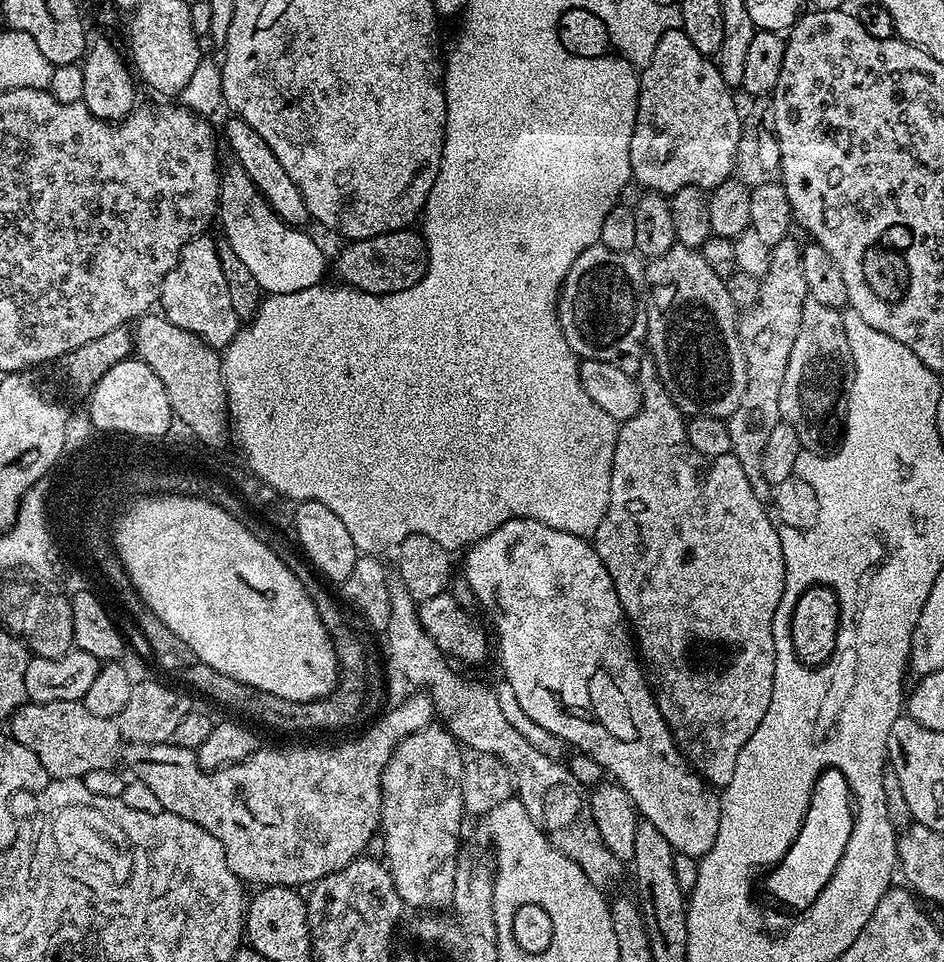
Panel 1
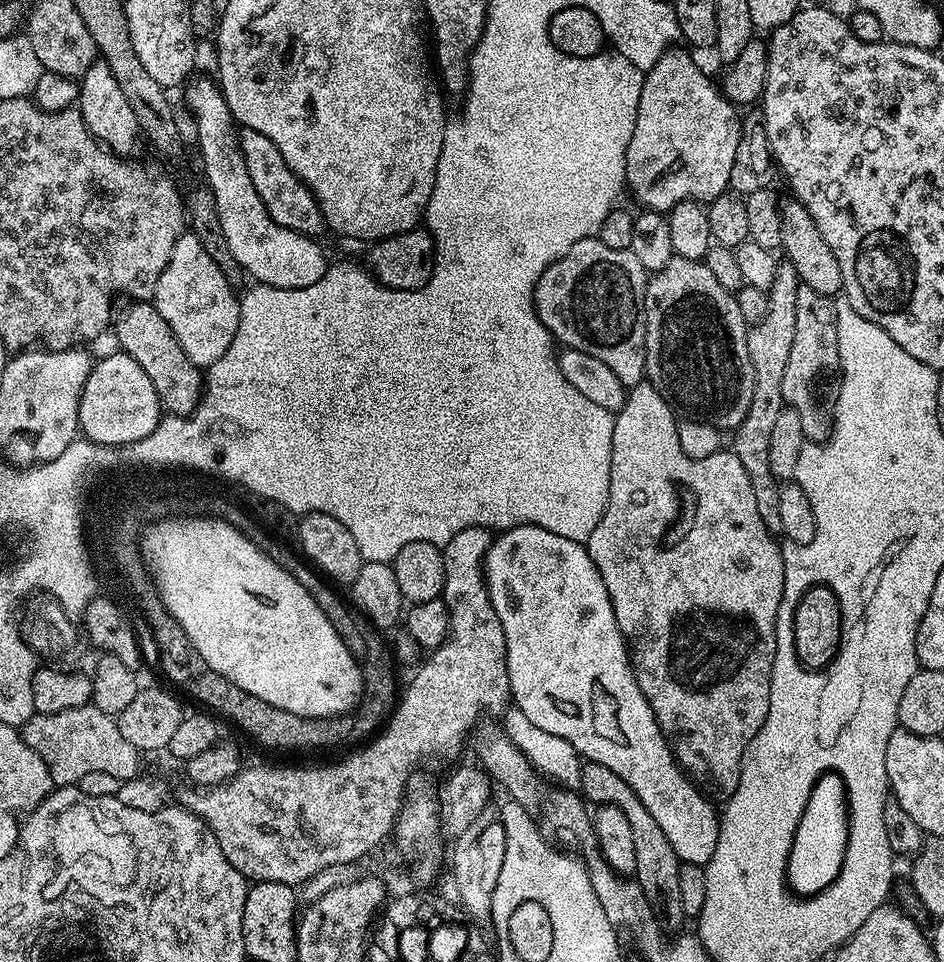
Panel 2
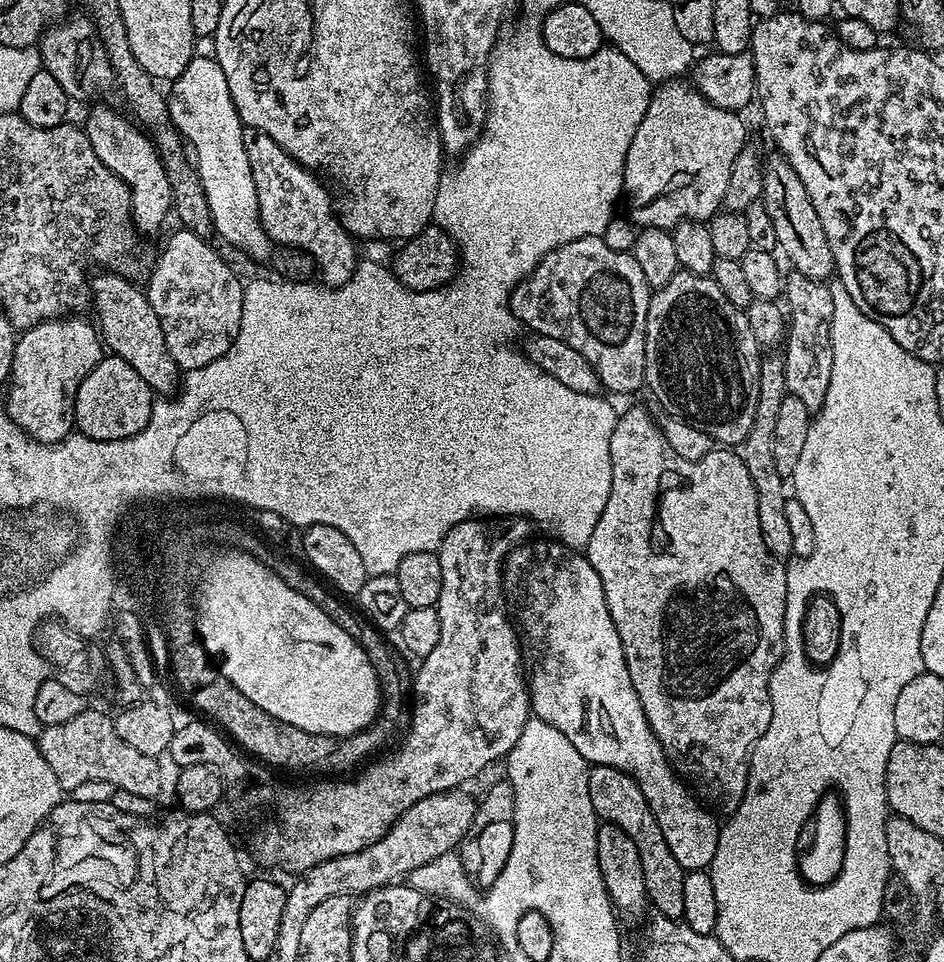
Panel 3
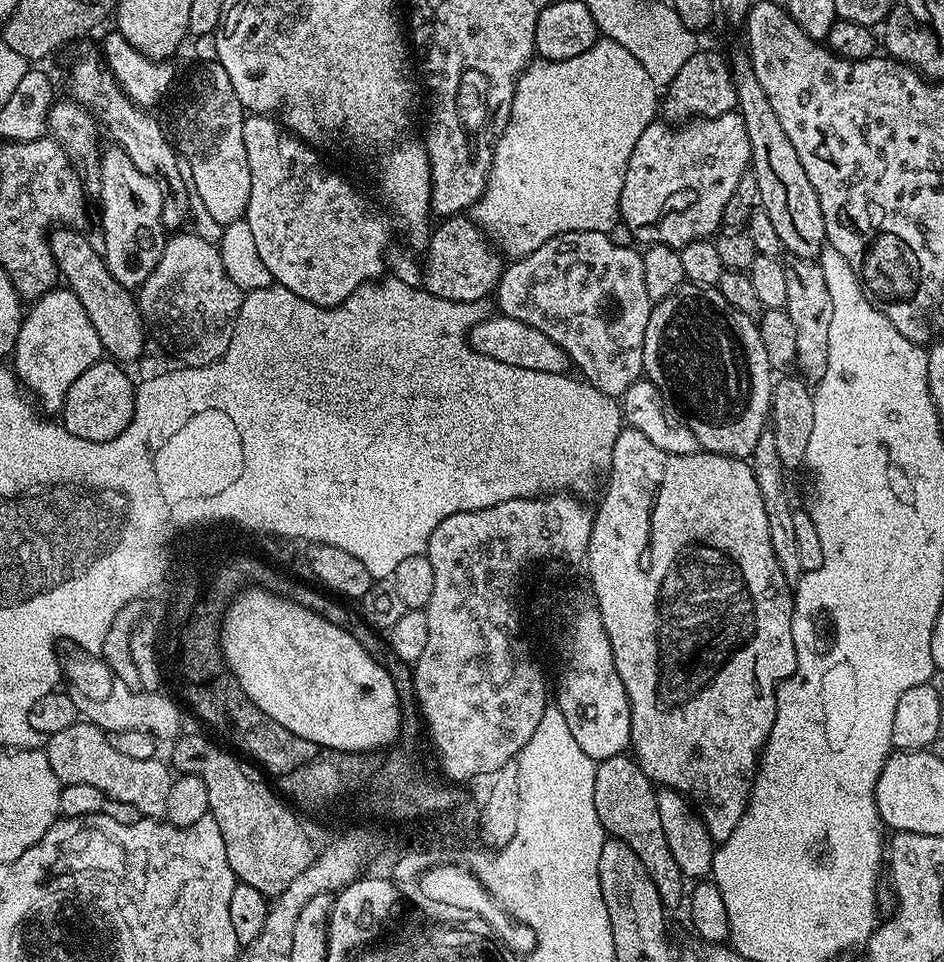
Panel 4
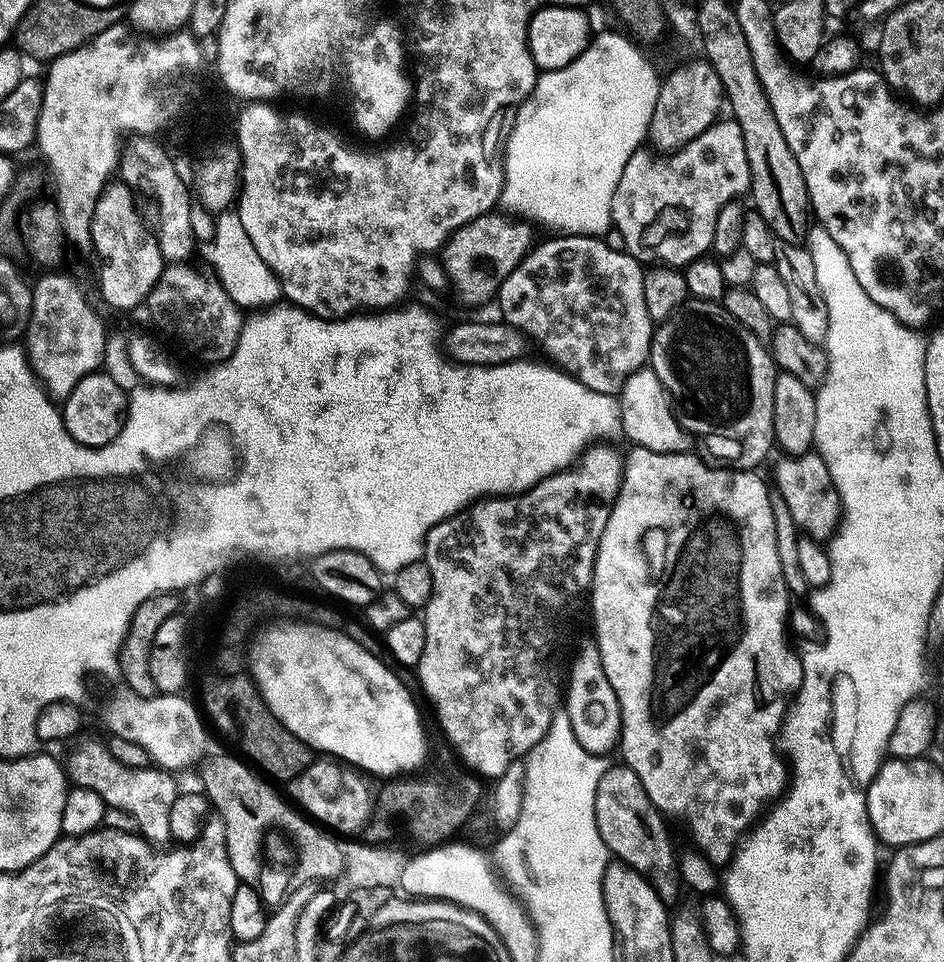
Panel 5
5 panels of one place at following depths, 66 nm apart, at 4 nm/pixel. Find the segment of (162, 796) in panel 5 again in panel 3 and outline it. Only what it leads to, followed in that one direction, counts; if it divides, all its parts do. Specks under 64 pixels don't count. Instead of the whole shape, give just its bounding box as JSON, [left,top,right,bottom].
[37,708,162,799]

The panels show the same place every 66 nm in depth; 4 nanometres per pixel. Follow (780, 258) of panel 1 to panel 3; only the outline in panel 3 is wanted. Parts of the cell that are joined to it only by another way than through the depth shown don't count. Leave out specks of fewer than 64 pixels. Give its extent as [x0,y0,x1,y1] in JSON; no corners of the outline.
[739,354,794,562]

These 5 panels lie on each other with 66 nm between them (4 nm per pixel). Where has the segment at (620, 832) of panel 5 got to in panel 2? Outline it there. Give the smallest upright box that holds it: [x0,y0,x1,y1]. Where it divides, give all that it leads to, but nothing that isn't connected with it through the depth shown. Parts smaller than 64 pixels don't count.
[578,760,685,929]

